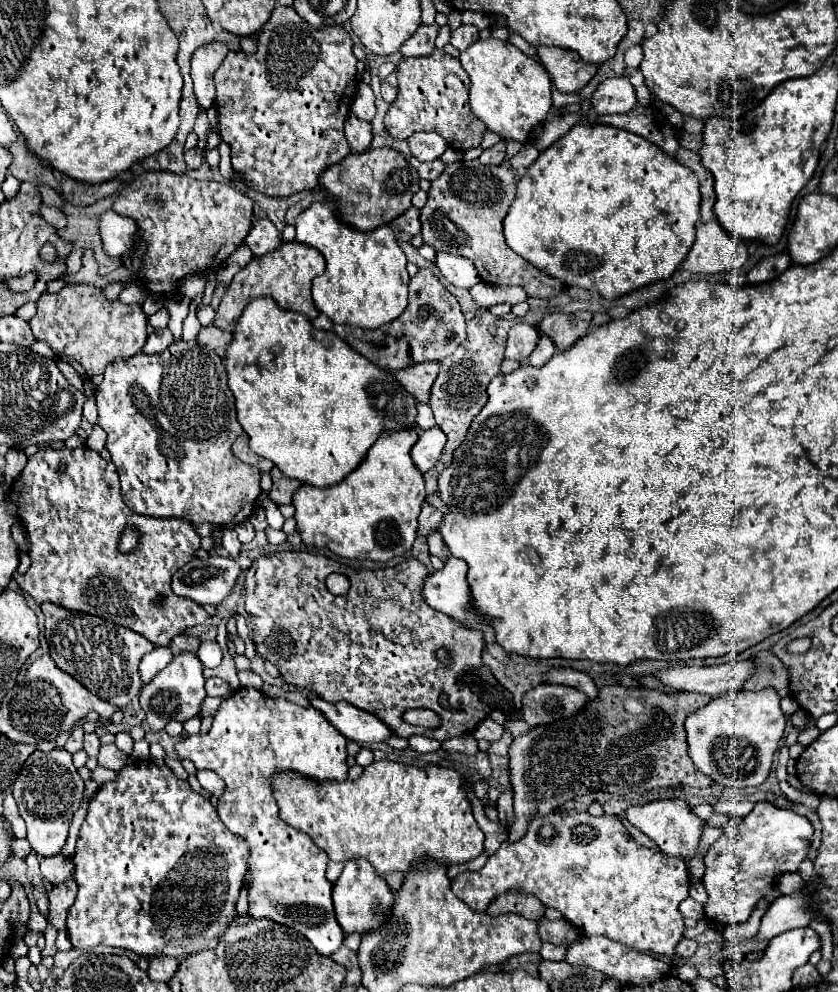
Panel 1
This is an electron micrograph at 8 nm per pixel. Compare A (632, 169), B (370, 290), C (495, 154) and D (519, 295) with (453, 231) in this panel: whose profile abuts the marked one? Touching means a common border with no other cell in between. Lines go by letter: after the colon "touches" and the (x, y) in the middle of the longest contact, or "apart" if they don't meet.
A: touches (518, 253)
B: apart
C: touches (488, 164)
D: touches (507, 285)

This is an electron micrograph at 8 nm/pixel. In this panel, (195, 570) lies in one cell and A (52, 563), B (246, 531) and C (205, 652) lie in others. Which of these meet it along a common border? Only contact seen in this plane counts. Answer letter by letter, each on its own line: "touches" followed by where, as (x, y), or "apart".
A: touches (183, 595)
B: apart
C: apart

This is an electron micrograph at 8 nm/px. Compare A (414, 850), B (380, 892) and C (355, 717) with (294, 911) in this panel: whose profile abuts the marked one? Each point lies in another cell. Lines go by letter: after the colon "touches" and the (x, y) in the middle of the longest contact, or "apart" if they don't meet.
A: touches (286, 821)
B: touches (335, 912)
C: touches (329, 722)

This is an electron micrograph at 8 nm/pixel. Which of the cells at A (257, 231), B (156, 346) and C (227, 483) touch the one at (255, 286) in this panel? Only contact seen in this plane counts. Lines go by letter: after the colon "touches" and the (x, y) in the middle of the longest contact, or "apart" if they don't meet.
A: touches (268, 251)
B: apart
C: touches (221, 328)

